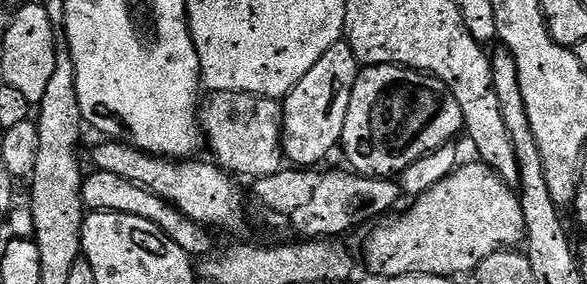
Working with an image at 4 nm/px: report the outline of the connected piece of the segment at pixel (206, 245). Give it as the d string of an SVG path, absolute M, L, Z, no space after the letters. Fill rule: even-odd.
M90 170L83 178L81 196L89 211L110 211L111 213L127 213L131 217L143 217L143 221L151 221L179 245L191 257L204 257L214 250L215 244L211 236L210 228L189 219L177 207L173 207L155 193L119 177L119 173L107 173L106 171Z

